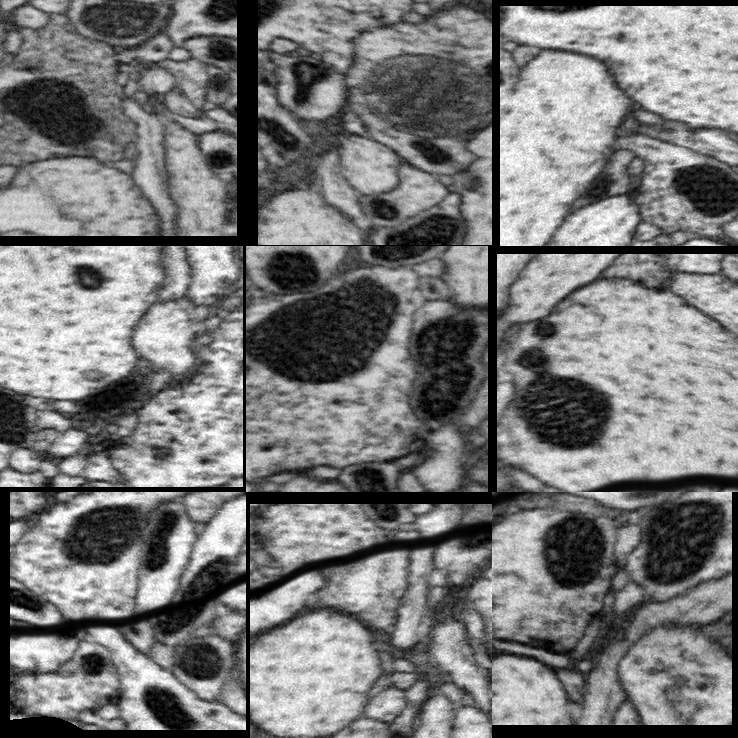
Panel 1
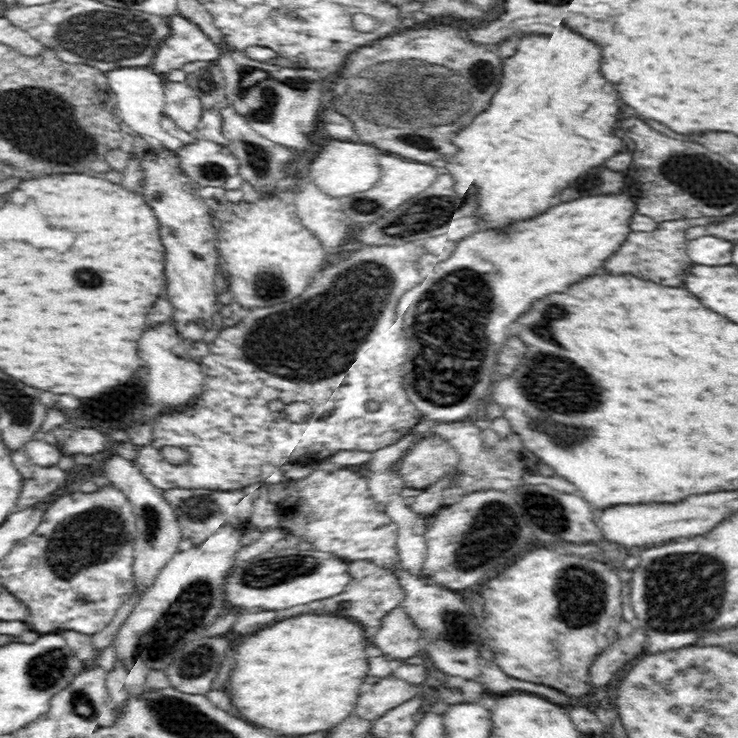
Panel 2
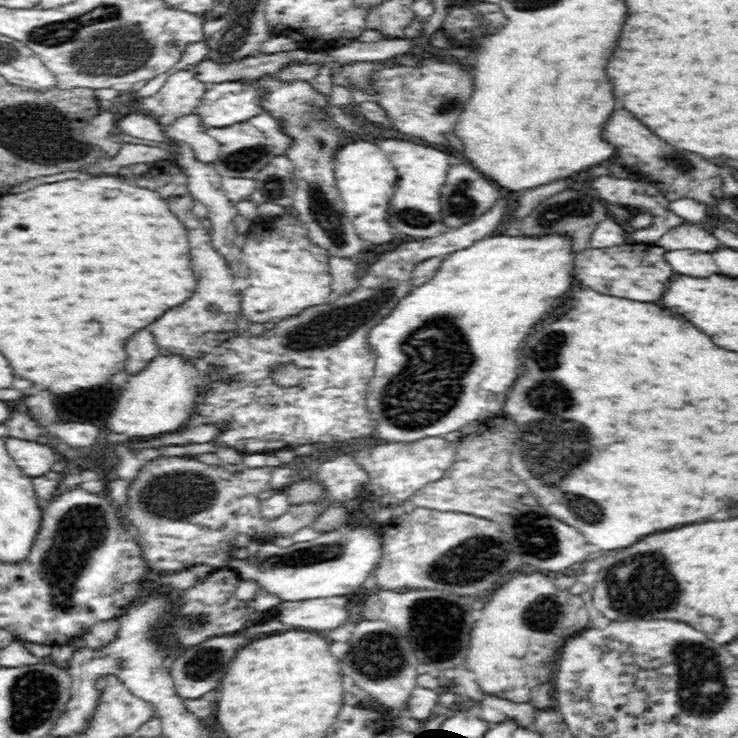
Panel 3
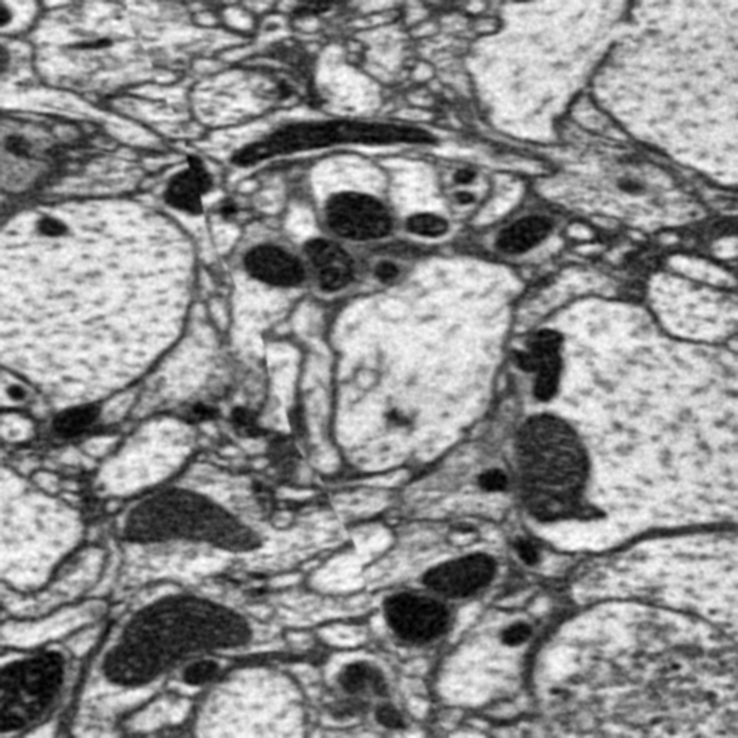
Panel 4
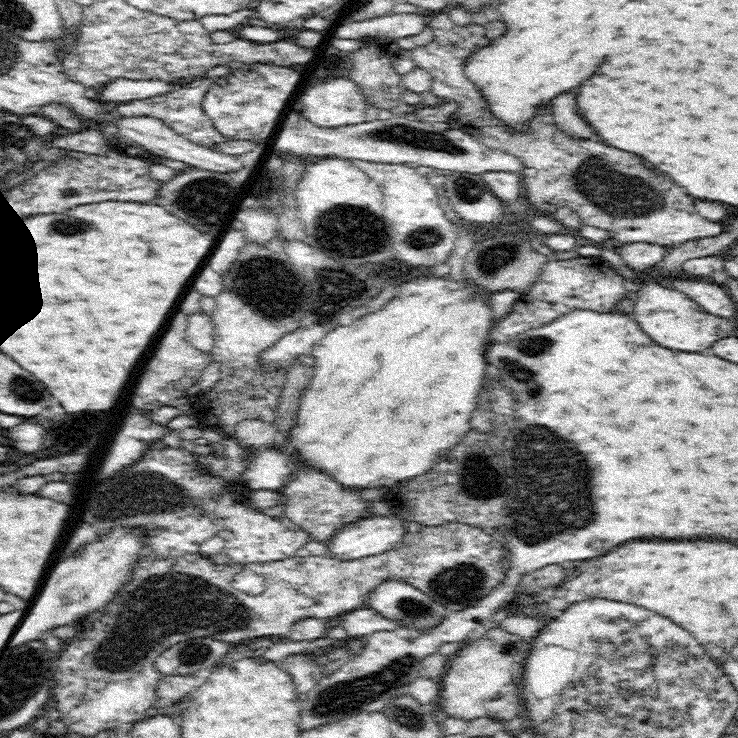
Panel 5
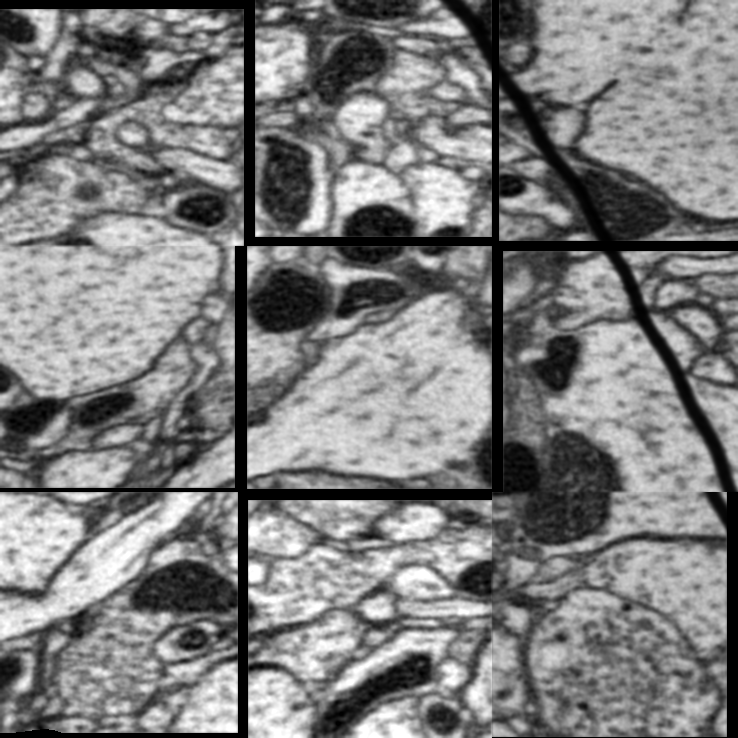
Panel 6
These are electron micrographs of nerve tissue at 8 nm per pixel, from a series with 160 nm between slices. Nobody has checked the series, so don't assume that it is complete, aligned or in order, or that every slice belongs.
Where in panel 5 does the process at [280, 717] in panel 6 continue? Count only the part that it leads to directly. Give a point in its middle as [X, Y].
[239, 731]

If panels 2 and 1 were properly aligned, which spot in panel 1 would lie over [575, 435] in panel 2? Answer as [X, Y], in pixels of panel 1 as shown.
[581, 455]

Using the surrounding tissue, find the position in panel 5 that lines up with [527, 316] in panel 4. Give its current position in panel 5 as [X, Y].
[519, 321]

